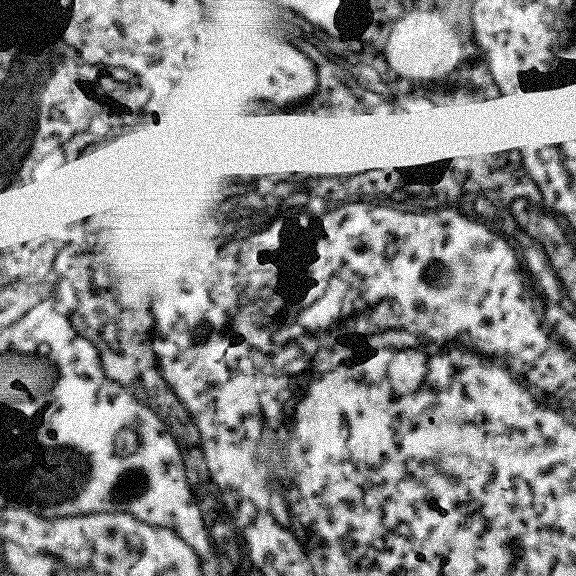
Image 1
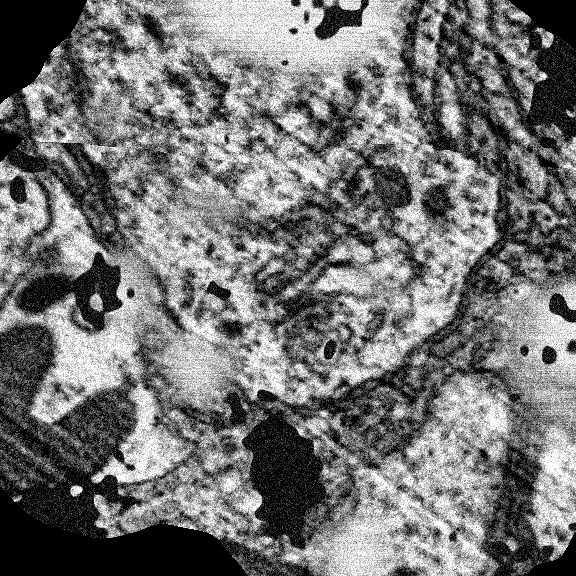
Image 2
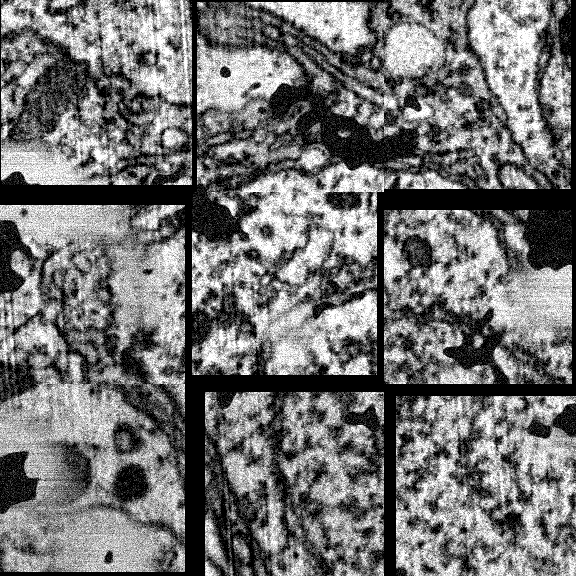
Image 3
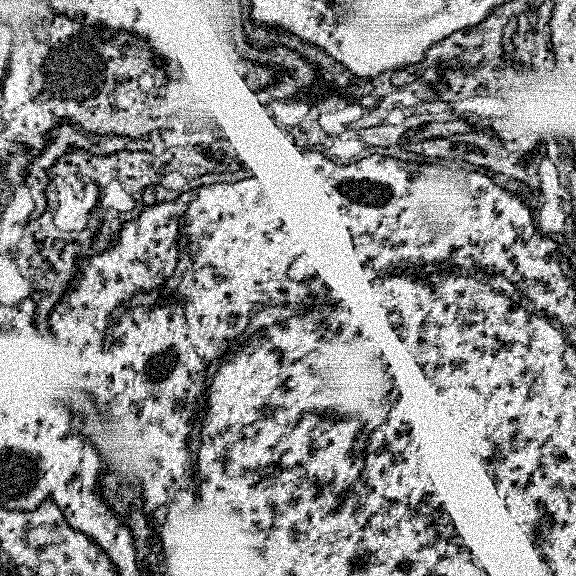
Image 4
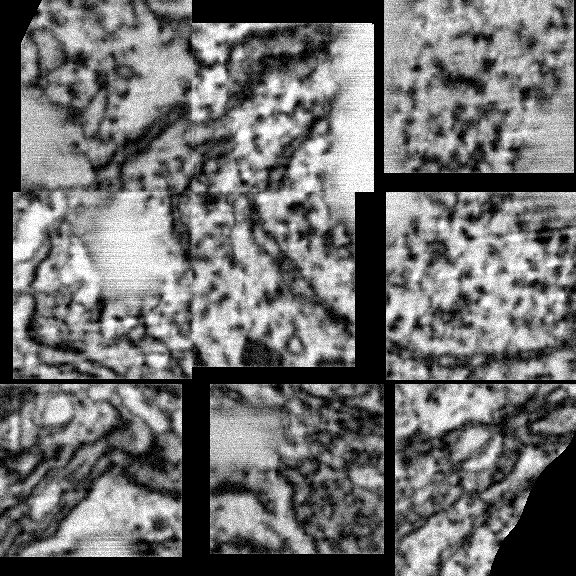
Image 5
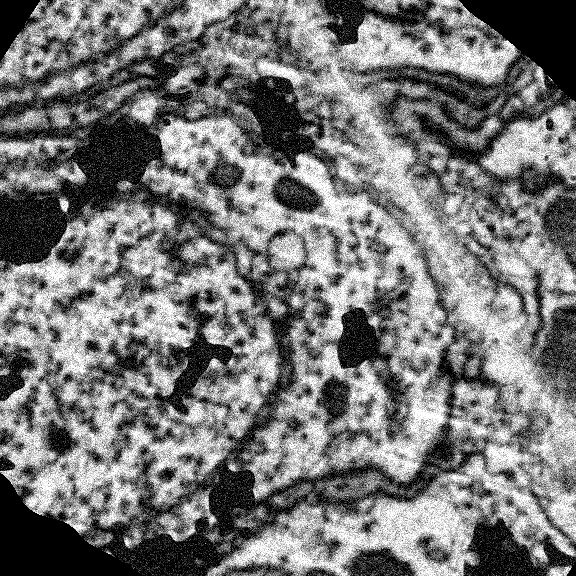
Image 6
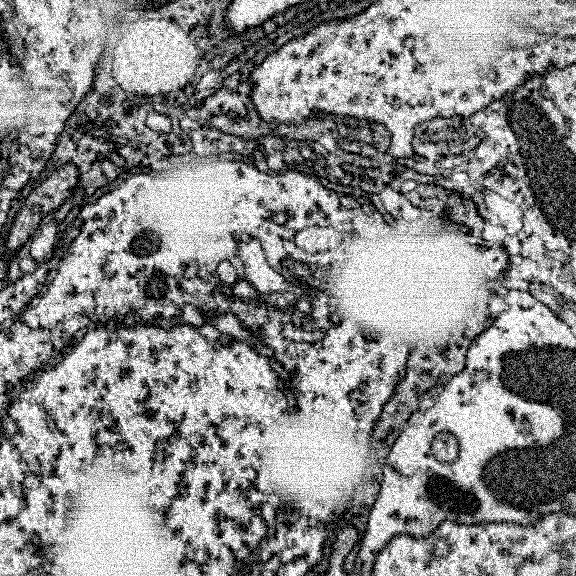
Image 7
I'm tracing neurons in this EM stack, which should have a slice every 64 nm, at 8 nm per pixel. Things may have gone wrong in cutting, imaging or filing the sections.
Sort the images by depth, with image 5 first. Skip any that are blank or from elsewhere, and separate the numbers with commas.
5, 4, 6, 3, 1, 7, 2

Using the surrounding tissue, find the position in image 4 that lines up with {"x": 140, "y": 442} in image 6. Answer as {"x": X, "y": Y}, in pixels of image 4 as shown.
{"x": 285, "y": 519}

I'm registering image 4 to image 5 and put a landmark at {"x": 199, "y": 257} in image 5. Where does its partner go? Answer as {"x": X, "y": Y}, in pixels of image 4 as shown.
{"x": 191, "y": 302}

